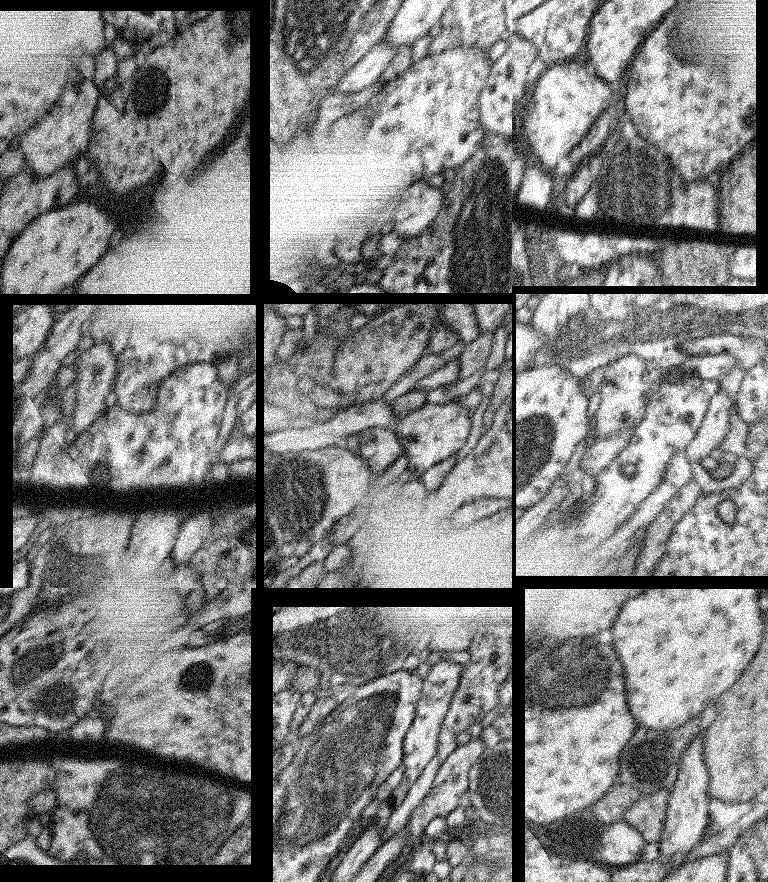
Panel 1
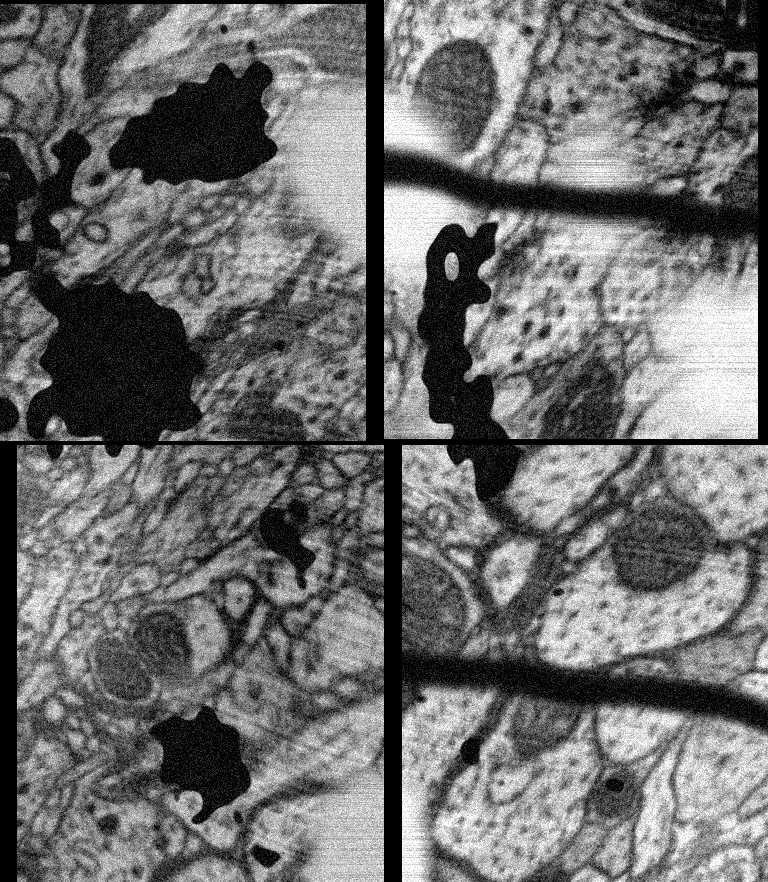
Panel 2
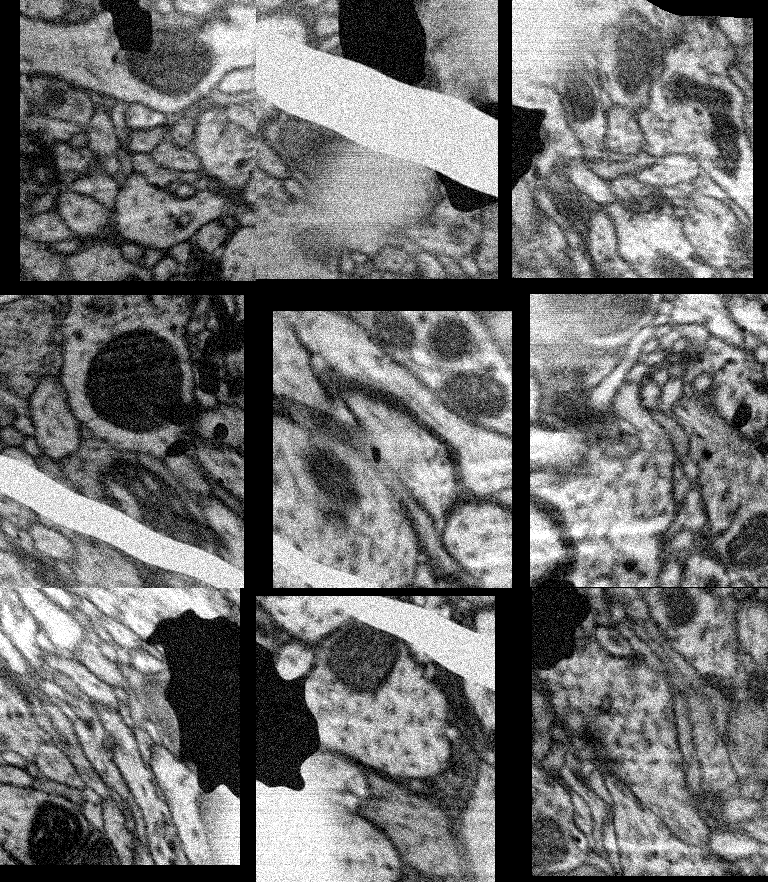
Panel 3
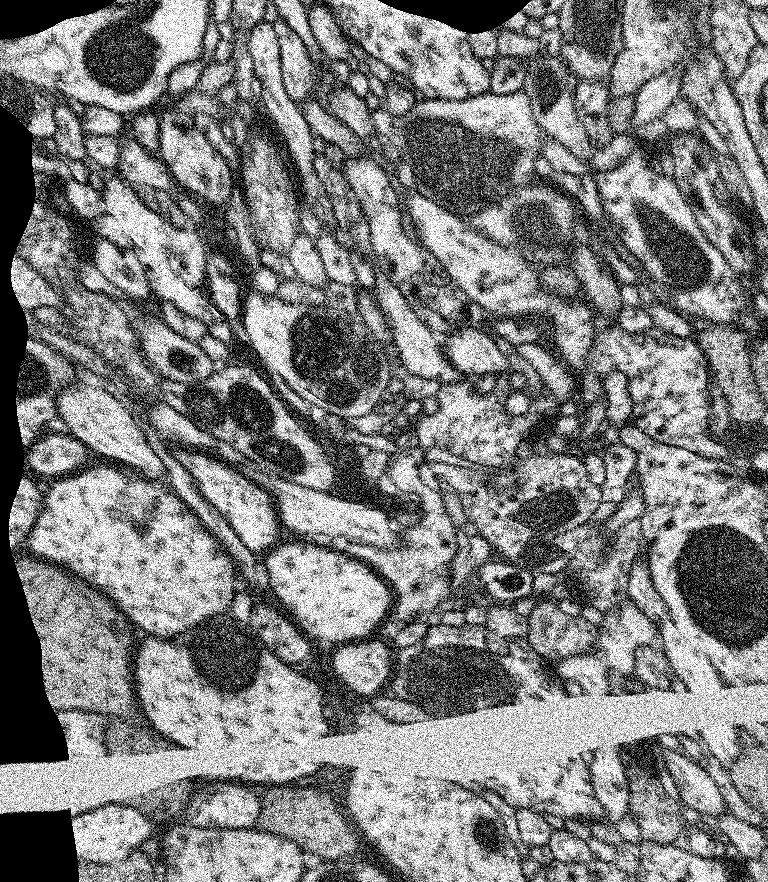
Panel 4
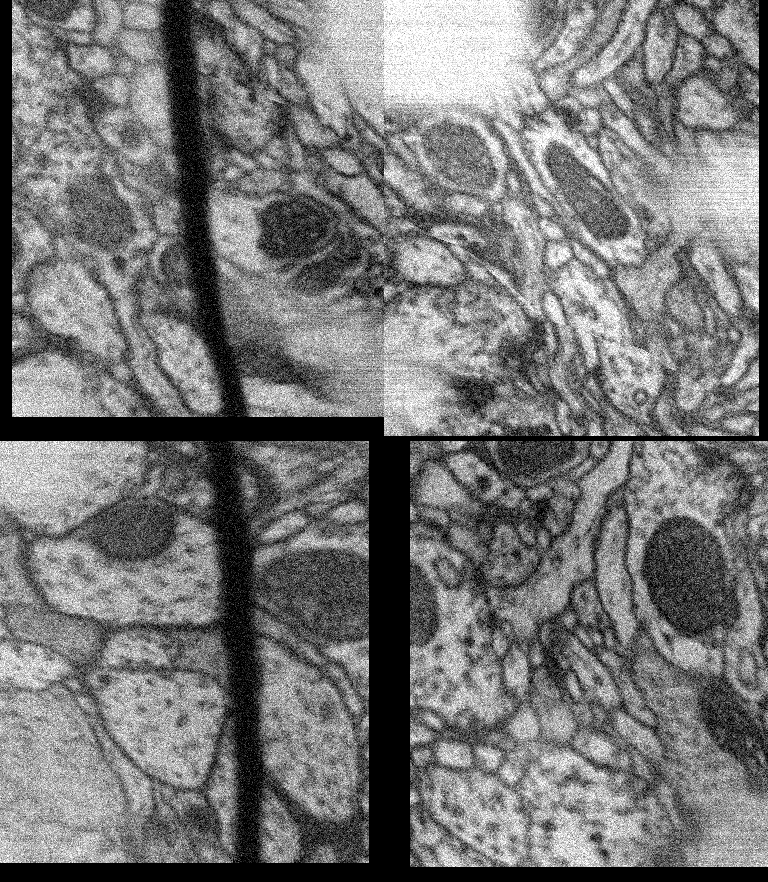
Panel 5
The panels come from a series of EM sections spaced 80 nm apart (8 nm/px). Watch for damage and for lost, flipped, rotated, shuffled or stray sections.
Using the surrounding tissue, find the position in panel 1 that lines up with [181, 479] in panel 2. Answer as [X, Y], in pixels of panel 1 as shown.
[307, 325]

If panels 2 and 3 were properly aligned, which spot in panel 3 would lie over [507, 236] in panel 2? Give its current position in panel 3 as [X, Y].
[54, 559]

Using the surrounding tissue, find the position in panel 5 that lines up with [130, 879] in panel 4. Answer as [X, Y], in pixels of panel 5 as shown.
[49, 704]

